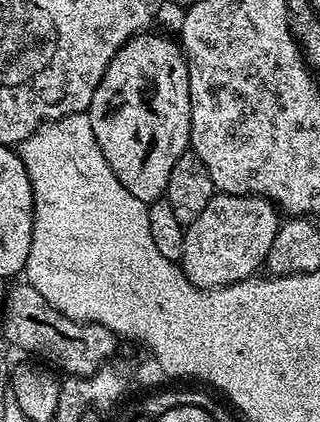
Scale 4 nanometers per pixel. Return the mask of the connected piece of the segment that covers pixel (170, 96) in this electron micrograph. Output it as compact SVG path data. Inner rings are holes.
M141 32L132 37L125 46L116 54L114 60L110 60L110 64L106 68L106 72L102 76L100 86L94 92L94 100L87 108L88 119L90 120L90 128L94 128L94 136L98 140L98 148L102 148L102 156L106 156L106 160L110 164L110 168L114 172L114 176L118 176L118 180L132 195L138 200L142 200L145 204L155 202L157 198L165 197L168 181L170 180L170 168L174 168L174 160L178 160L178 156L182 156L190 146L190 84L188 83L188 62L184 58L183 49L179 41L167 38L164 34L152 34L153 32Z

